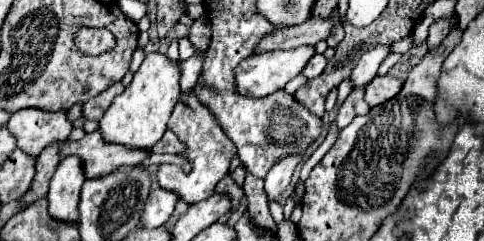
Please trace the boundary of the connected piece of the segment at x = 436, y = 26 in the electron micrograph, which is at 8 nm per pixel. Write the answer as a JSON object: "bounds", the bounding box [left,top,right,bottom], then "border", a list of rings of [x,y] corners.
{"bounds":[428,16,458,50],"border":[[[452,16],[452,18],[442,18],[442,20],[434,22],[434,24],[430,26],[430,34],[428,34],[428,50],[438,48],[440,42],[450,34],[450,30],[456,28],[456,24],[458,24],[456,16]]]}

